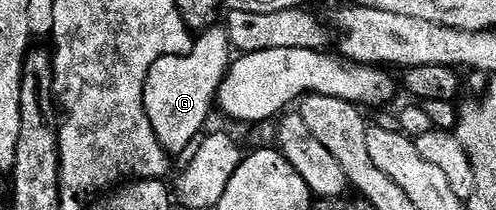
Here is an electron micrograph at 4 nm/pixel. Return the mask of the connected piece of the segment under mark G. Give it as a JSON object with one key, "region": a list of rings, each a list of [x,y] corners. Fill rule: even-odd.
{"region":[[[216,25],[202,32],[192,42],[188,55],[166,55],[149,69],[145,77],[143,104],[149,117],[149,125],[153,125],[153,133],[157,133],[157,141],[168,153],[176,157],[191,142],[200,138],[203,126],[211,115],[211,107],[216,106],[219,87],[227,76],[227,69],[233,62],[233,48],[226,30]]]}

